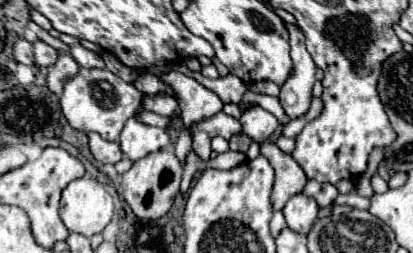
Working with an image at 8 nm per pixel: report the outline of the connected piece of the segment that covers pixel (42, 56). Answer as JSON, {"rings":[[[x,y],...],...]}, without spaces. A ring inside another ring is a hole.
{"rings":[[[35,41],[33,47],[35,47],[35,65],[49,67],[57,61],[57,51],[51,45],[47,45],[43,41]]]}

